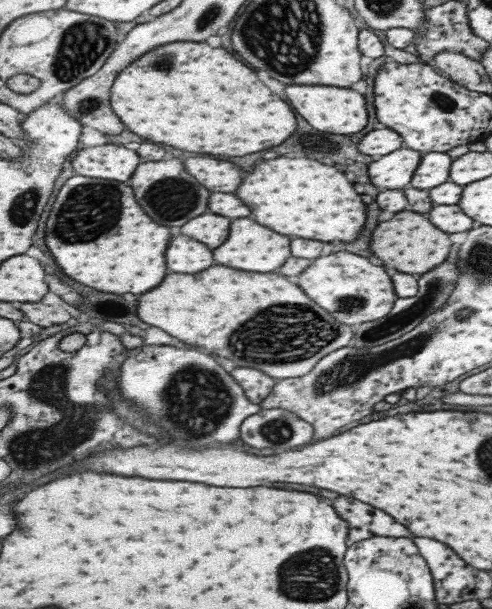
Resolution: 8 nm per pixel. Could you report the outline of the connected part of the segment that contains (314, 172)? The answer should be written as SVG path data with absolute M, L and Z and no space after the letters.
M277 158L257 166L237 192L253 210L253 216L275 232L323 242L355 242L365 230L367 204L353 182L335 166L309 158Z

